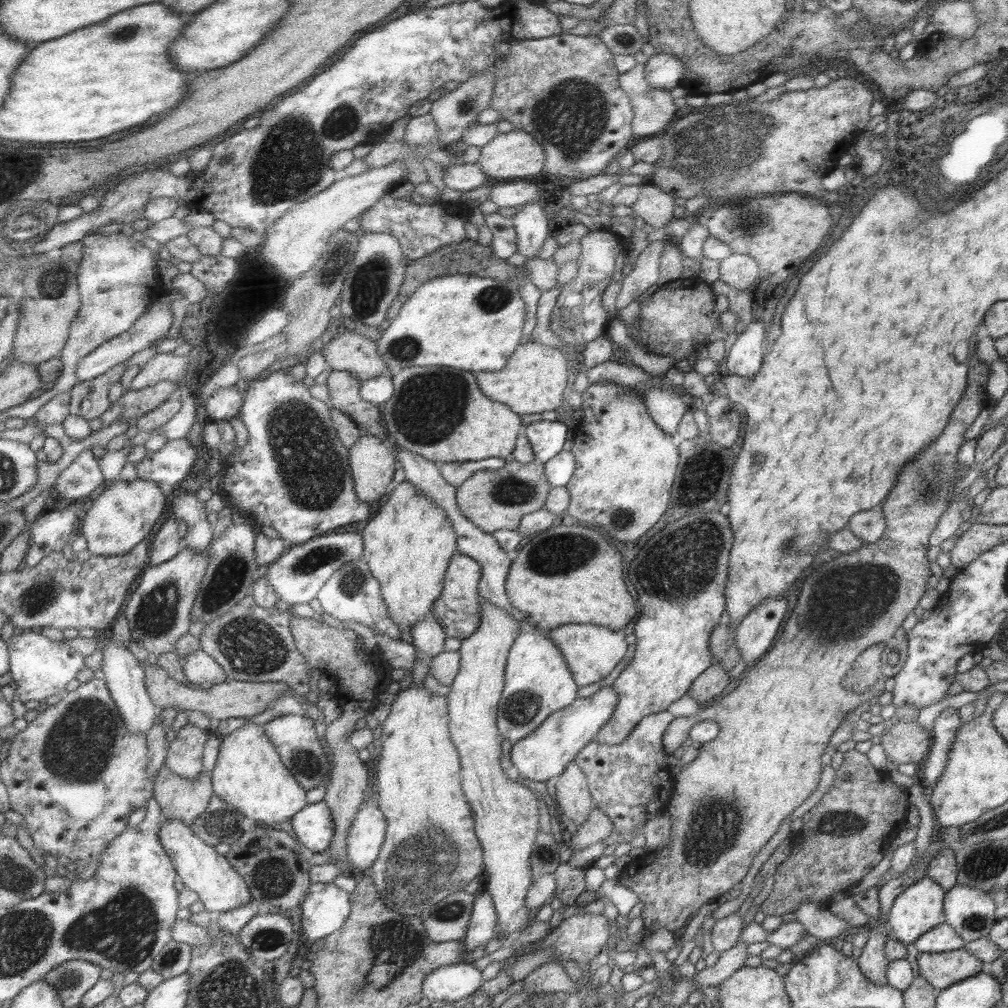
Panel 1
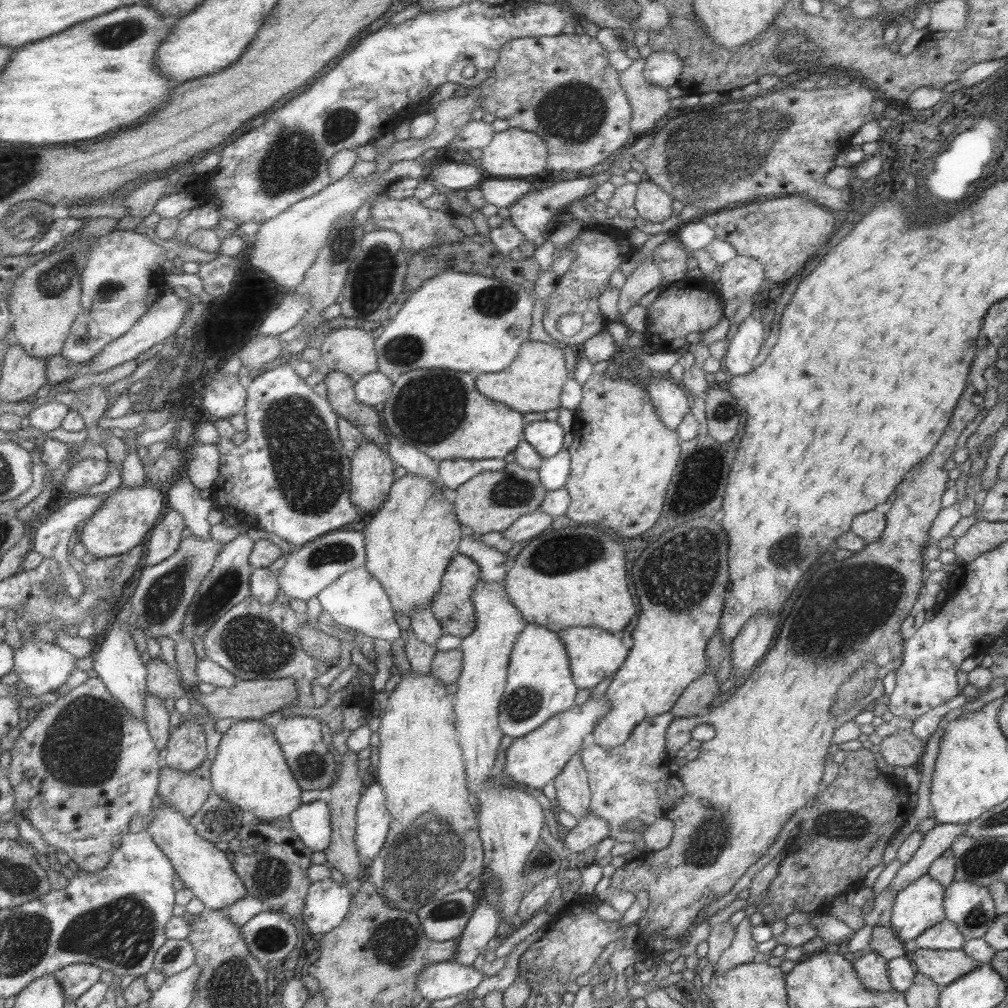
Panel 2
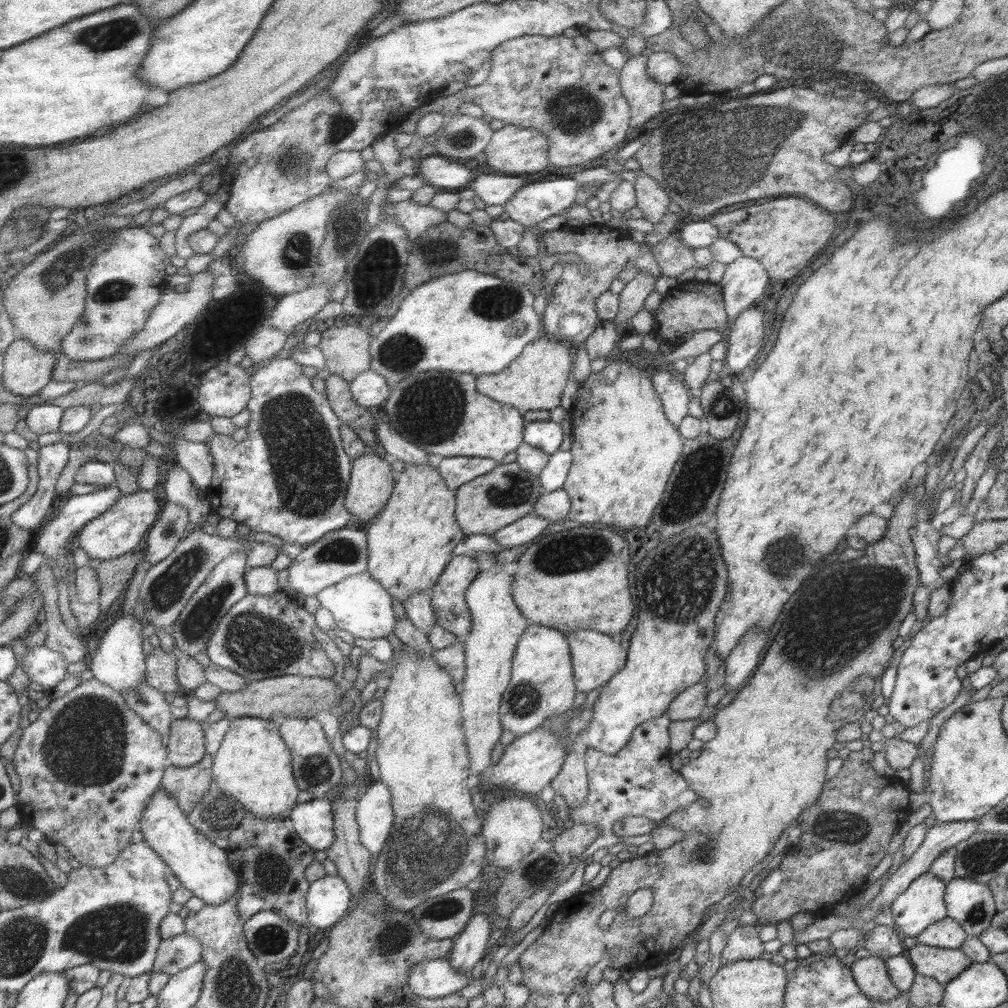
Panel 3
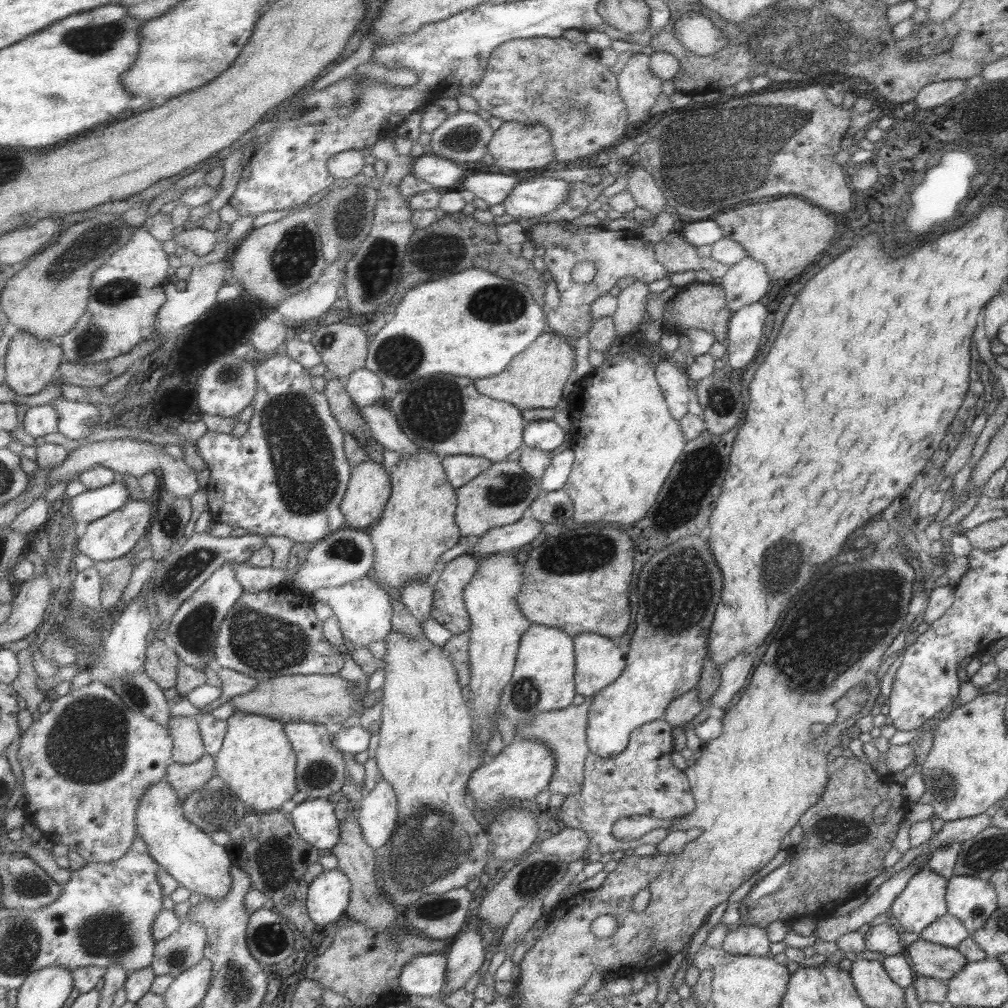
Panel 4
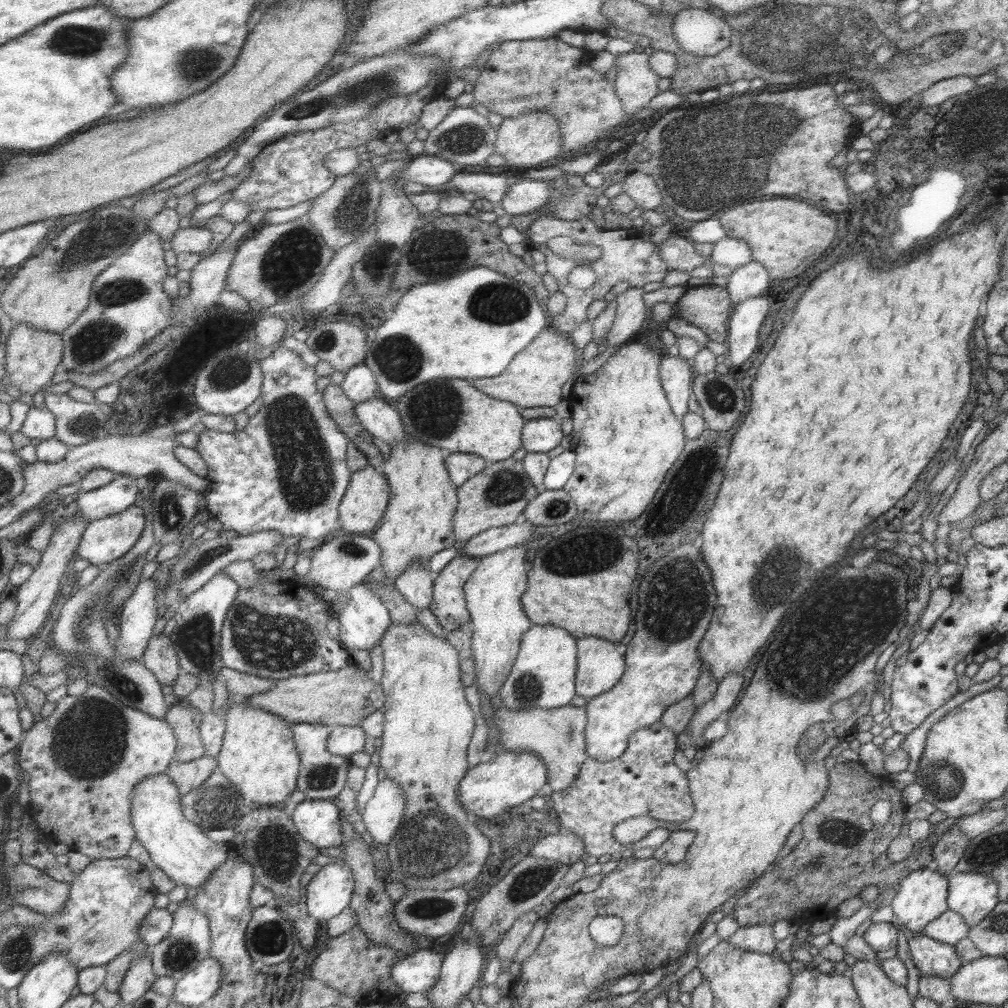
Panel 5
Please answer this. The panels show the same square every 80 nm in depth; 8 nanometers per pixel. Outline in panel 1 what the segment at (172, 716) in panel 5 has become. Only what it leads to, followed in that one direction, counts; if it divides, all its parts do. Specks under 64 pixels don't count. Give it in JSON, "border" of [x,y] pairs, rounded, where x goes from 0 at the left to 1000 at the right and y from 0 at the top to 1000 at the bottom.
{"border":[[[189,717],[184,718],[165,740],[163,760],[184,774],[193,774],[200,766],[201,739],[207,728]]]}

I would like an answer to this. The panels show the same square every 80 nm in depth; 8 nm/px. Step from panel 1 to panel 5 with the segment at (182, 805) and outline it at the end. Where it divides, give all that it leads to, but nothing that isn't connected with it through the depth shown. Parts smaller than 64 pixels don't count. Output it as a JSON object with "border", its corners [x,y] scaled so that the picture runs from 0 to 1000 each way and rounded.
{"border":[[[202,749],[188,756],[179,756],[172,753],[168,757],[165,768],[174,778],[177,788],[182,791],[186,786],[201,778],[213,763],[215,763],[213,752]]]}

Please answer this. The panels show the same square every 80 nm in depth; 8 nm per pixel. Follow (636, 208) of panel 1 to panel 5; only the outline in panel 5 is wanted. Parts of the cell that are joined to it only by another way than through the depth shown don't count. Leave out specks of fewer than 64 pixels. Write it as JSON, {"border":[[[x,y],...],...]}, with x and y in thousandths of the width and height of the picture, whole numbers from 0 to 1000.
{"border":[[[634,170],[627,171],[618,178],[615,190],[625,194],[628,200],[631,200],[631,204],[639,208],[646,208],[658,202],[648,176]]]}

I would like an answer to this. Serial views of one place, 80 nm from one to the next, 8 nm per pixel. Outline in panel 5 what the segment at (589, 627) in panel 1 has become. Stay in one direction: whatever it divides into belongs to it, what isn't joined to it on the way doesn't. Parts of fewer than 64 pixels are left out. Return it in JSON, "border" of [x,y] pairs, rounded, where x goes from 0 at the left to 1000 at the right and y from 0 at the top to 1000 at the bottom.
{"border":[[[579,631],[571,634],[571,666],[569,669],[569,688],[582,694],[604,685],[618,669],[620,658],[619,649],[612,645],[618,645],[618,639],[604,637],[589,631]]]}

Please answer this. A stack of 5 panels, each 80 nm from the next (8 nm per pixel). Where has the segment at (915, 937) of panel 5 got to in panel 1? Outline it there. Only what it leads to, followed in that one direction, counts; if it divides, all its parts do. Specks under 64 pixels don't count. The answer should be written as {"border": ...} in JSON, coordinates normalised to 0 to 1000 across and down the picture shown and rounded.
{"border":[[[957,941],[939,944],[913,944],[909,947],[911,965],[926,980],[937,981],[977,961],[977,957]]]}

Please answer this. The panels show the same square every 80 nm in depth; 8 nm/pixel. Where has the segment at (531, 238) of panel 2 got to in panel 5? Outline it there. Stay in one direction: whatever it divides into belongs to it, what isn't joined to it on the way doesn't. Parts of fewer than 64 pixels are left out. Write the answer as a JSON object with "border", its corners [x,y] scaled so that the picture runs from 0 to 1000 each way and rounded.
{"border":[[[517,177],[504,185],[496,198],[501,212],[509,214],[523,212],[544,199],[544,181]]]}

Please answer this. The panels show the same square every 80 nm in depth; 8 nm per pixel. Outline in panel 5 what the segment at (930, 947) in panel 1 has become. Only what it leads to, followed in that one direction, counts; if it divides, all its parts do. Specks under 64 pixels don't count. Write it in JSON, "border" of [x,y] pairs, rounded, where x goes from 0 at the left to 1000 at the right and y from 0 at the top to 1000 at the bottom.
{"border":[[[939,902],[930,911],[923,913],[915,925],[922,931],[942,937],[945,939],[949,934],[959,929],[960,919],[953,908]]]}

